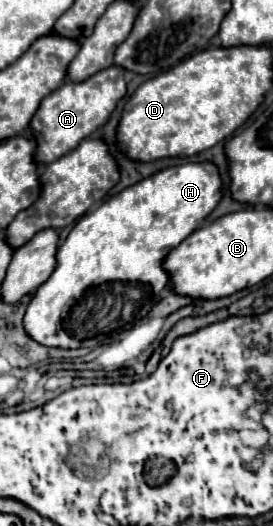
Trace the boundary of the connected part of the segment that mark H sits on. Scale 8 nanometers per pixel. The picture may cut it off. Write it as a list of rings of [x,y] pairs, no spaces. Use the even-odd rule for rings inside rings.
[[[202,161],[162,169],[90,209],[76,221],[66,241],[58,247],[54,273],[34,293],[24,315],[26,333],[46,347],[92,349],[104,343],[98,339],[116,339],[118,333],[140,323],[170,283],[170,275],[162,267],[166,255],[202,225],[202,221],[216,209],[222,195],[224,187],[218,167],[212,161]]]

